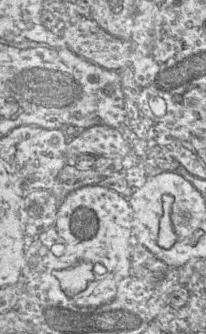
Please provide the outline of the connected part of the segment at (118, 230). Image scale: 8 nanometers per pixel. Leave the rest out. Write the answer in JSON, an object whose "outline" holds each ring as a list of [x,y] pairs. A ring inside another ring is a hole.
{"outline":[[[99,184],[81,187],[59,202],[54,226],[62,238],[65,251],[61,256],[47,251],[45,270],[59,280],[62,290],[79,307],[108,304],[117,285],[132,275],[131,246],[133,238],[133,211],[129,201],[116,191]],[[94,264],[101,264],[107,272],[96,277]],[[89,285],[89,288],[87,286]]]}

